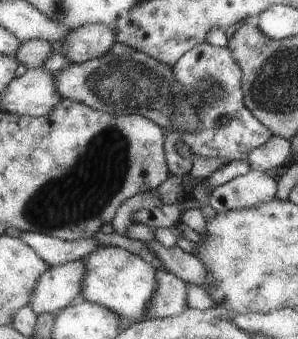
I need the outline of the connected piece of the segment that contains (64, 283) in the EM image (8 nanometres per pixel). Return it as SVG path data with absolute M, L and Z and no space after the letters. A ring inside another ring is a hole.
M84 258L50 266L38 280L29 303L30 309L39 316L68 308L81 296L86 275L88 269Z

